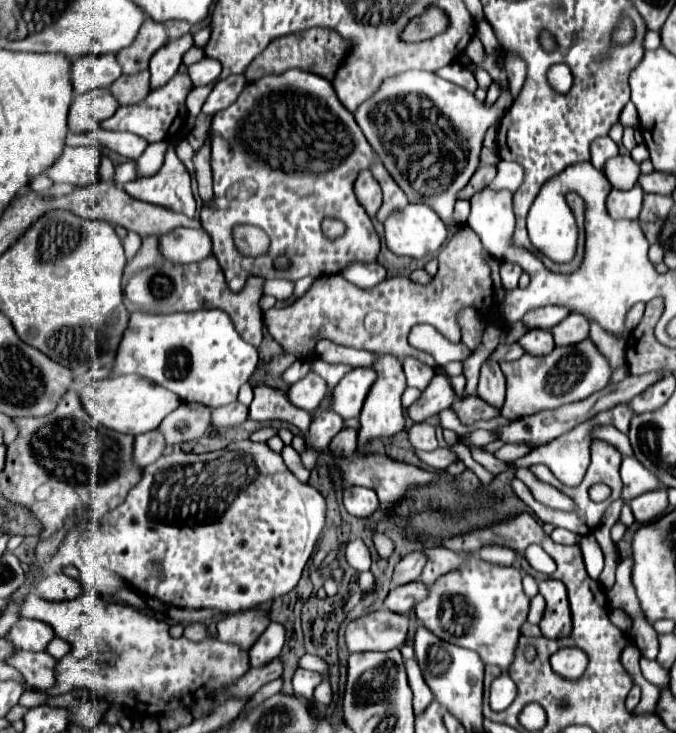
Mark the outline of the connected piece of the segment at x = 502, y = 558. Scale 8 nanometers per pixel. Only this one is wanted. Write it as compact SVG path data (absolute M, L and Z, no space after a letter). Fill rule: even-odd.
M485 545L481 551L479 551L479 557L485 559L485 561L493 561L493 563L499 563L499 565L511 565L517 557L517 553L513 549L507 549L503 545Z

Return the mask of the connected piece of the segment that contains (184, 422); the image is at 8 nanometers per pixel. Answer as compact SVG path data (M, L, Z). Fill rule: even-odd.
M181 403L173 413L169 413L161 425L159 433L165 437L167 445L181 445L199 439L211 425L211 409L201 403Z

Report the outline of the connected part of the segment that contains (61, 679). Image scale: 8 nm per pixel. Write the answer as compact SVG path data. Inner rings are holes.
M31 593L21 605L21 617L49 623L57 637L71 643L71 651L59 661L57 683L49 695L63 695L73 689L87 687L95 697L101 697L109 703L129 707L139 715L157 715L177 707L191 709L195 703L207 703L207 695L211 695L211 691L221 691L227 683L231 683L231 679L237 679L249 669L249 655L245 651L227 647L227 643L219 643L219 639L205 639L201 643L191 643L183 637L171 639L169 627L163 619L143 615L125 603L101 601L101 597L95 593L83 593L77 599L59 603L47 603L45 599L37 599L37 595Z

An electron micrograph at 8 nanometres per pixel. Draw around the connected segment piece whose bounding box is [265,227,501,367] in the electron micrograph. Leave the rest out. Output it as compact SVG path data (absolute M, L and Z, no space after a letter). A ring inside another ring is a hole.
M463 227L439 251L439 271L429 285L417 285L409 277L391 277L381 281L371 291L363 291L341 275L331 275L317 279L293 305L283 309L273 307L271 311L267 311L265 323L275 341L295 357L311 355L311 351L315 351L315 339L325 337L335 339L335 343L345 347L367 349L377 355L393 355L399 361L415 357L417 361L435 367L431 355L421 353L407 343L407 335L413 325L429 323L445 339L459 343L461 333L455 315L463 305L477 307L483 319L487 319L489 323L501 321L499 311L491 311L491 307L495 307L495 301L491 289L491 269L485 255L489 253L485 251L477 233L471 227ZM471 261L481 265L467 265Z

